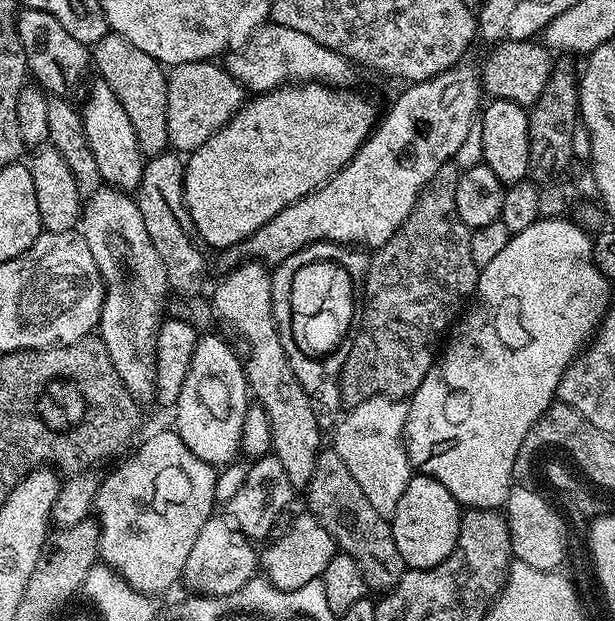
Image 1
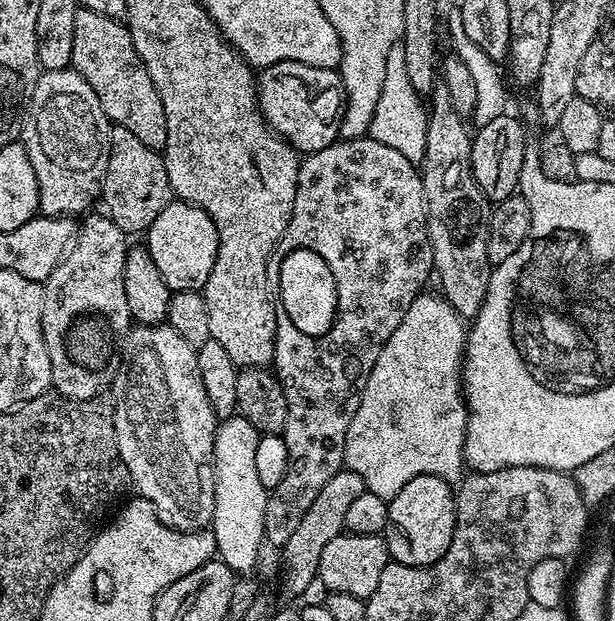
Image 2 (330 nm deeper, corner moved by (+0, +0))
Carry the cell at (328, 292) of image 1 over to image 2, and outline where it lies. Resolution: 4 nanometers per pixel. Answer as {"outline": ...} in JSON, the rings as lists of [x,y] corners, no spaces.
{"outline":[[[293,247],[292,252],[288,252],[284,256],[284,261],[280,264],[280,273],[275,273],[274,284],[280,287],[280,300],[278,296],[278,308],[283,315],[287,316],[288,321],[294,326],[298,326],[298,330],[302,330],[302,334],[310,334],[311,336],[321,336],[328,332],[329,326],[336,312],[336,283],[334,282],[334,274],[330,274],[330,266],[326,266],[326,262],[314,250],[306,250],[305,248]]]}

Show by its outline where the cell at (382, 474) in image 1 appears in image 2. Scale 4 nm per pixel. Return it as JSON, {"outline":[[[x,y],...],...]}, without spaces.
{"outline":[[[417,295],[416,299],[412,301],[412,305],[406,310],[402,322],[398,322],[394,334],[390,334],[390,338],[380,347],[378,362],[374,362],[368,379],[364,381],[364,387],[360,389],[360,405],[354,410],[354,418],[350,418],[350,430],[346,430],[344,468],[349,472],[358,474],[358,478],[362,478],[367,491],[378,494],[378,498],[386,501],[394,499],[398,494],[398,490],[402,490],[402,486],[406,486],[406,482],[410,482],[419,476],[437,476],[447,484],[455,485],[466,472],[464,439],[466,438],[466,426],[468,425],[468,406],[464,402],[462,391],[462,361],[464,358],[466,324],[465,321],[460,319],[458,313],[448,305],[448,301],[444,299],[443,295],[424,295]]]}

